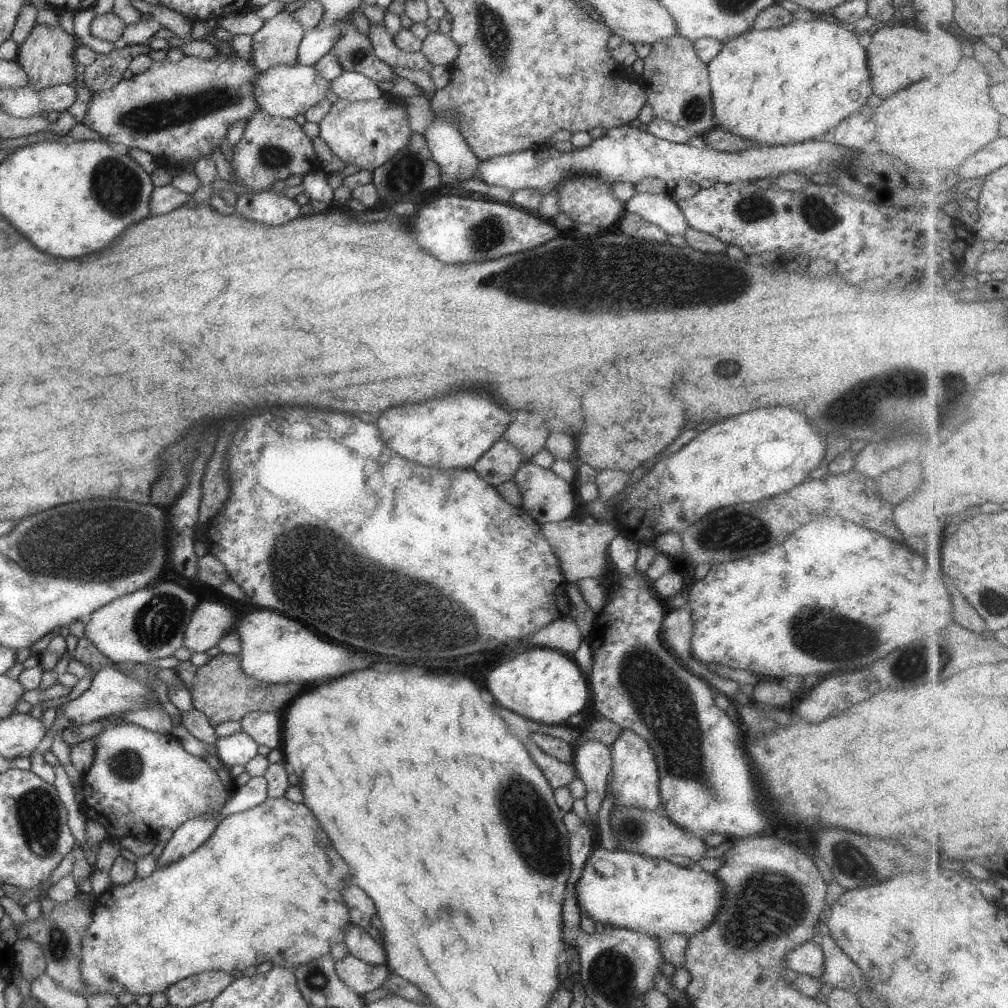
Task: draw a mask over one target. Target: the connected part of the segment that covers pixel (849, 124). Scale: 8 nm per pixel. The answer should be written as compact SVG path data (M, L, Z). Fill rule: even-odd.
M854 112L832 130L832 142L849 150L862 150L876 134L875 124L870 120L862 113Z

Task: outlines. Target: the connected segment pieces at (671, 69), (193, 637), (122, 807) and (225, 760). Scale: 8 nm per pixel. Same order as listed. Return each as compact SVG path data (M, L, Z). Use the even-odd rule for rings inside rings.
M680 35L656 40L656 43L652 44L652 52L643 60L644 70L636 82L646 93L647 103L654 112L653 116L687 129L691 135L704 135L717 126L707 64L696 56L691 40Z
M200 600L186 628L183 646L190 652L206 652L235 628L237 614L223 603Z
M118 720L106 726L93 736L94 758L84 777L85 810L94 810L99 821L107 827L109 839L120 841L134 829L136 834L144 832L157 833L161 828L176 830L186 820L192 820L203 814L220 812L226 804L230 791L224 787L218 773L214 772L203 758L188 754L180 741L175 740L172 734L160 734L139 727L137 724Z
M242 729L229 736L218 737L215 742L217 756L226 768L245 766L258 754L259 744Z

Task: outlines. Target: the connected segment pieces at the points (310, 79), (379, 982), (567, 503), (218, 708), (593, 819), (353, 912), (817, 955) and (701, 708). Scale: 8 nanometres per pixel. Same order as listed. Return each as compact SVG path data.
M274 66L256 76L253 95L258 102L258 110L281 119L293 119L297 114L305 114L311 106L326 98L330 90L330 80L322 78L313 66Z
M346 955L335 961L335 970L339 980L347 984L355 994L364 997L364 994L383 986L390 968L385 964L376 966L355 956Z
M532 460L525 461L513 476L513 481L518 485L522 495L522 508L538 523L558 523L564 518L570 518L576 502L574 502L574 490L567 480L558 476L552 469L538 466Z
M221 652L197 668L191 694L193 708L204 712L210 724L216 727L228 720L240 720L250 711L281 714L305 688L302 682L288 684L260 682L242 670L240 654L231 655Z
M586 740L575 750L573 764L578 772L577 777L586 784L585 819L596 832L595 828L598 826L596 814L609 789L609 777L612 772L611 747L594 740Z
M346 881L342 896L344 896L345 904L348 904L351 923L367 929L373 915L377 914L374 900L357 884L349 883L349 881Z
M813 940L802 946L796 946L792 952L788 952L784 964L790 970L819 979L824 972L824 952L820 942Z
M618 534L616 538L612 540L610 546L607 546L607 557L610 558L610 564L614 566L614 572L617 572L618 586L614 589L612 598L608 600L606 606L602 608L602 612L596 615L595 624L591 631L591 638L588 640L592 645L593 653L593 665L590 674L589 688L591 689L591 702L589 710L600 712L602 717L605 717L612 722L619 724L621 729L632 730L636 732L638 736L642 736L648 746L652 748L654 752L654 758L656 758L656 764L658 764L658 772L660 772L660 794L662 797L662 806L666 810L667 817L674 823L680 826L682 830L690 832L692 836L696 836L698 840L706 840L708 836L712 834L721 834L727 837L734 837L734 839L742 839L744 837L767 834L772 832L772 822L766 814L766 807L758 800L760 793L756 788L756 780L752 778L752 769L750 757L746 750L746 744L744 739L743 728L736 726L736 723L726 715L726 711L721 710L714 703L714 690L708 684L703 681L703 678L696 676L692 671L682 664L676 655L672 654L672 651L667 647L666 642L662 637L662 620L664 620L664 614L666 614L666 606L664 601L661 600L658 595L653 591L652 583L644 578L643 574L640 574L636 570L637 552L640 543L630 540L630 538L624 538L624 536Z

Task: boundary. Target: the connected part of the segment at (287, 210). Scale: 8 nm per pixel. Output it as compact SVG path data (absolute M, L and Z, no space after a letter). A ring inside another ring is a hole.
M264 191L260 194L244 193L238 196L234 214L264 224L282 226L300 216L301 206L283 192Z

